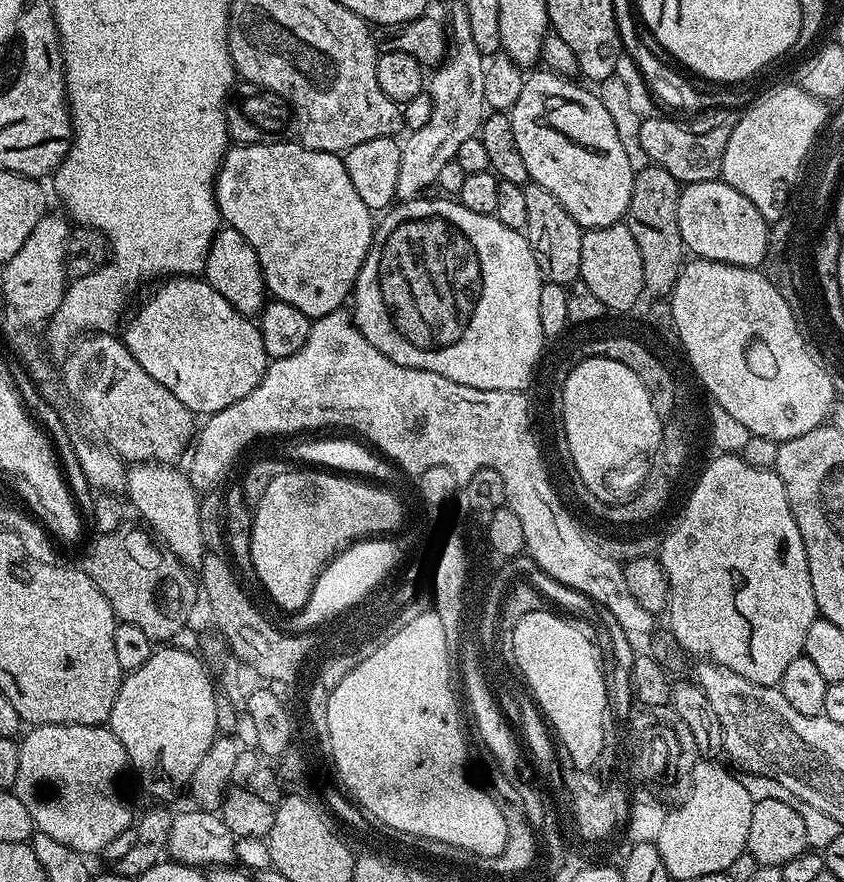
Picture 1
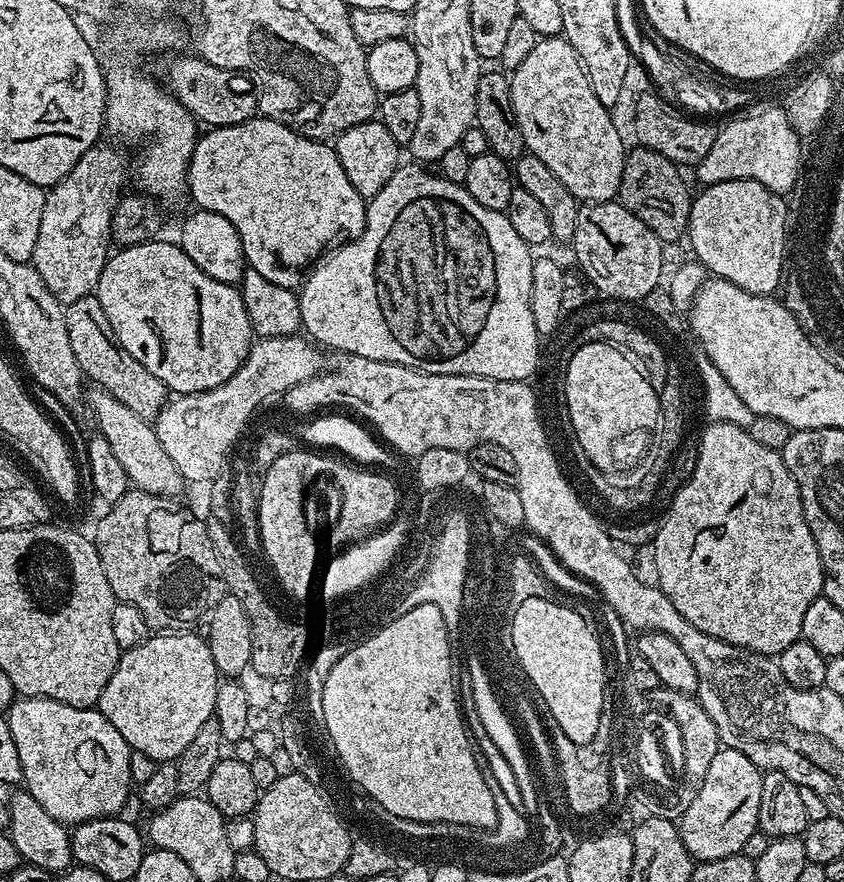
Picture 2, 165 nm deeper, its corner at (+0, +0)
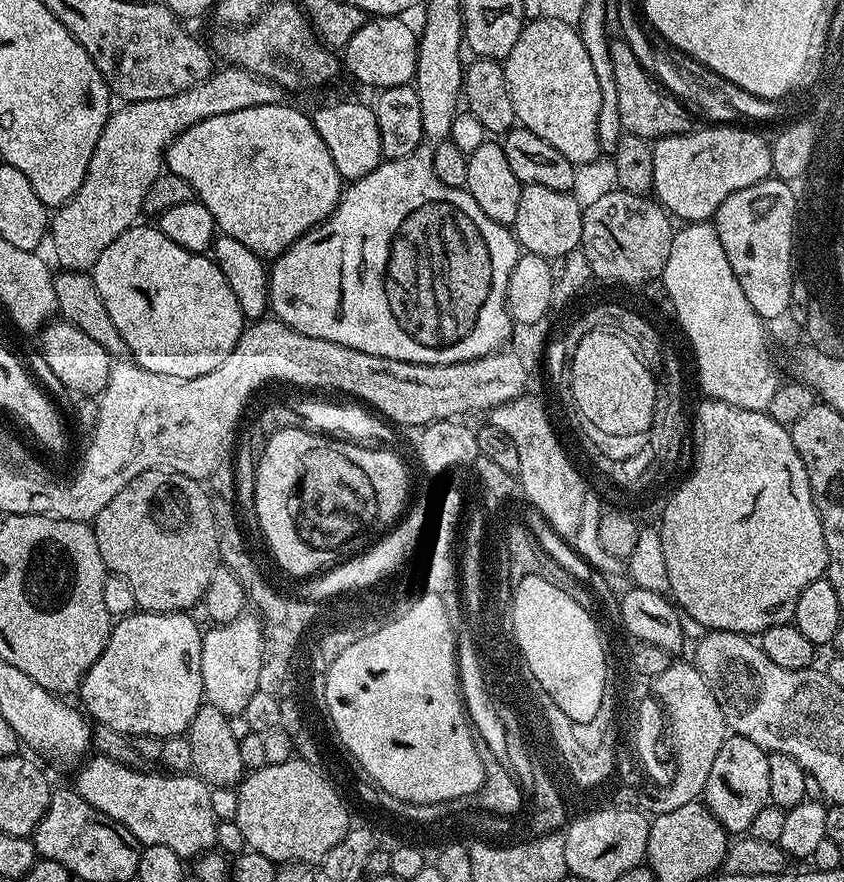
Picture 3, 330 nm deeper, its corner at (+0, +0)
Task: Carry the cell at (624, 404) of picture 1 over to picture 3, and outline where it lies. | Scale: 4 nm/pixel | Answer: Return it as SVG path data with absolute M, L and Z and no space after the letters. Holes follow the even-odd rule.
M591 332L581 338L575 345L574 356L571 360L572 379L574 380L574 395L580 396L580 409L588 412L588 417L596 420L599 428L608 428L608 432L640 432L644 428L644 424L648 424L648 412L652 412L652 383L648 381L648 376L644 376L644 367L636 364L636 356L632 356L632 352L628 352L628 344L621 336L615 332Z

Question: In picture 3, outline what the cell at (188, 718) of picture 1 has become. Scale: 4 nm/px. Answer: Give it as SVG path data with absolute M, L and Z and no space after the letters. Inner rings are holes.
M141 612L119 617L112 625L106 650L90 666L78 689L83 711L97 725L105 724L126 737L154 735L167 738L187 733L194 714L205 703L202 678L201 625L193 622L188 612Z

